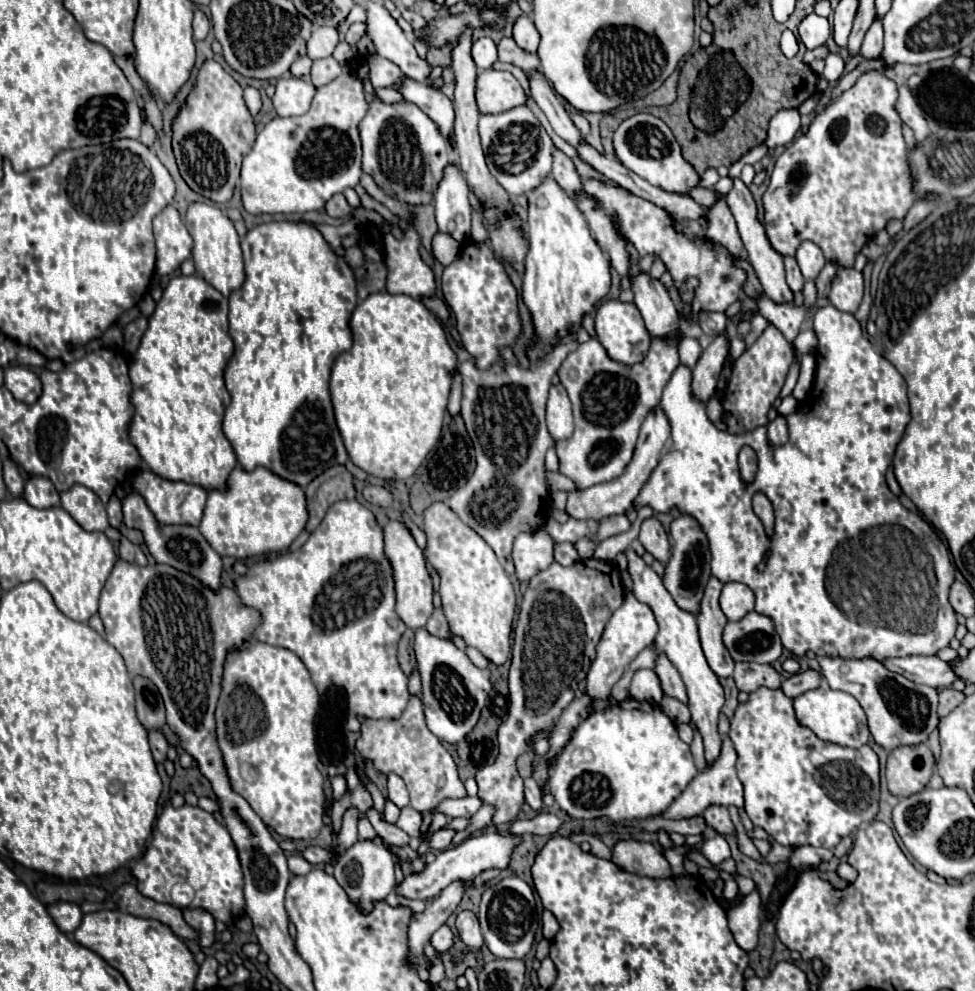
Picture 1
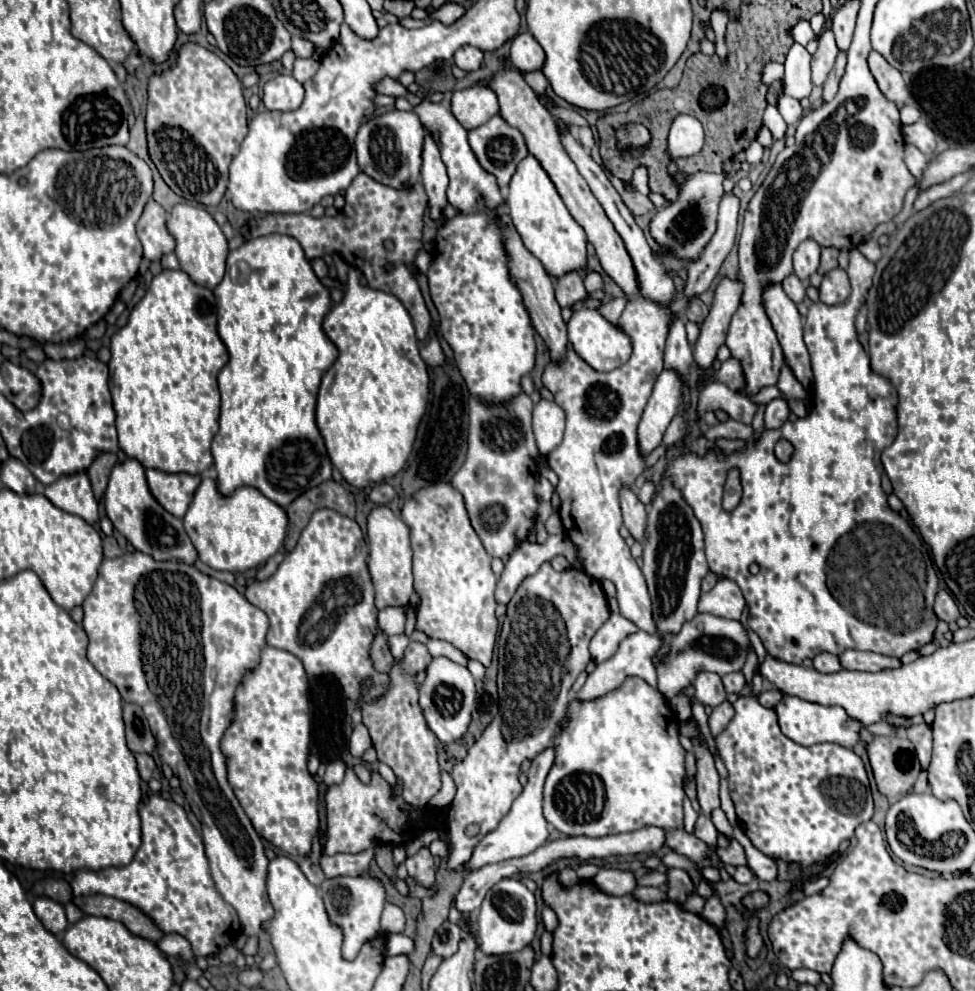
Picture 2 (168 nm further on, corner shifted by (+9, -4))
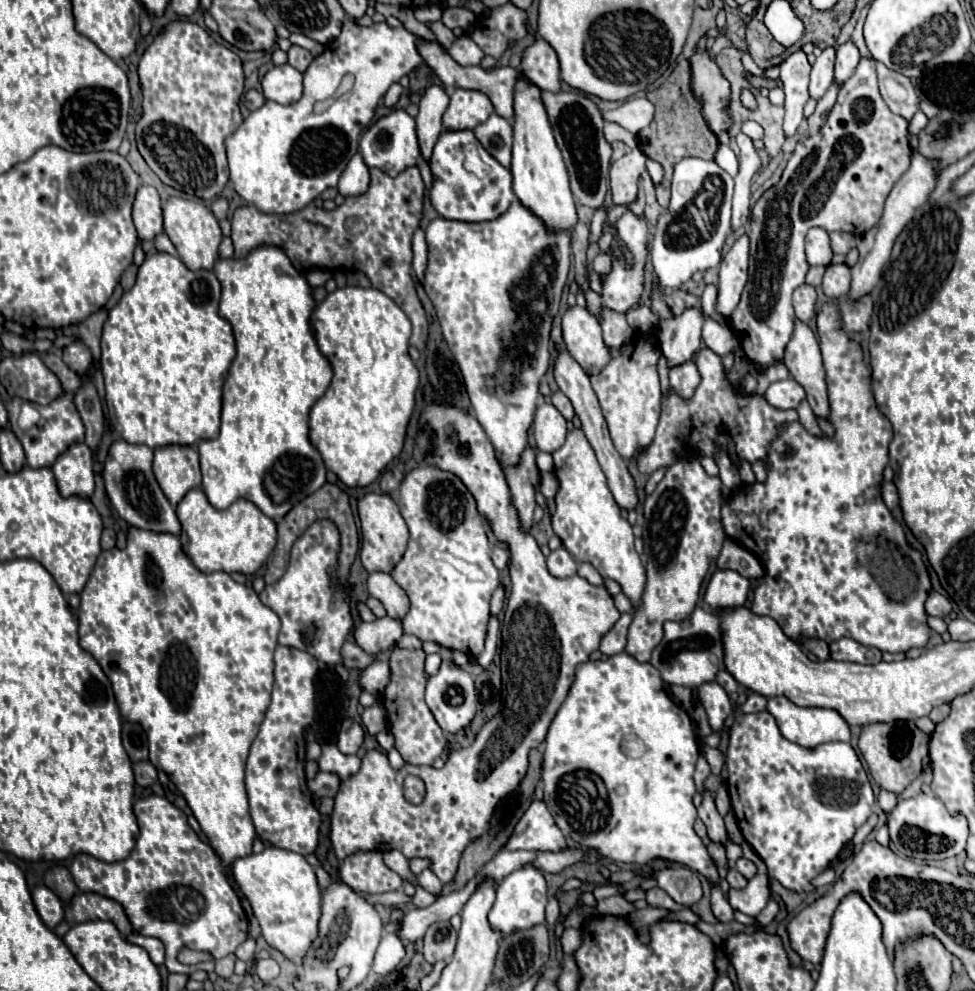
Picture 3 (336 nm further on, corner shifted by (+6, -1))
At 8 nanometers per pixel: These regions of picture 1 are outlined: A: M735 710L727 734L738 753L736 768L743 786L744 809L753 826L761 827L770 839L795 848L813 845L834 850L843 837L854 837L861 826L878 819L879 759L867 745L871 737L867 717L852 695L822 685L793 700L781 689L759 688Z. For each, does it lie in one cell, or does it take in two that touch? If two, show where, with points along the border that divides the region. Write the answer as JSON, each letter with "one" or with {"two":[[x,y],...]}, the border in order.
{"A":{"two":[[794,700],[792,704],[793,711],[797,720],[824,740],[850,747],[866,745]]}}

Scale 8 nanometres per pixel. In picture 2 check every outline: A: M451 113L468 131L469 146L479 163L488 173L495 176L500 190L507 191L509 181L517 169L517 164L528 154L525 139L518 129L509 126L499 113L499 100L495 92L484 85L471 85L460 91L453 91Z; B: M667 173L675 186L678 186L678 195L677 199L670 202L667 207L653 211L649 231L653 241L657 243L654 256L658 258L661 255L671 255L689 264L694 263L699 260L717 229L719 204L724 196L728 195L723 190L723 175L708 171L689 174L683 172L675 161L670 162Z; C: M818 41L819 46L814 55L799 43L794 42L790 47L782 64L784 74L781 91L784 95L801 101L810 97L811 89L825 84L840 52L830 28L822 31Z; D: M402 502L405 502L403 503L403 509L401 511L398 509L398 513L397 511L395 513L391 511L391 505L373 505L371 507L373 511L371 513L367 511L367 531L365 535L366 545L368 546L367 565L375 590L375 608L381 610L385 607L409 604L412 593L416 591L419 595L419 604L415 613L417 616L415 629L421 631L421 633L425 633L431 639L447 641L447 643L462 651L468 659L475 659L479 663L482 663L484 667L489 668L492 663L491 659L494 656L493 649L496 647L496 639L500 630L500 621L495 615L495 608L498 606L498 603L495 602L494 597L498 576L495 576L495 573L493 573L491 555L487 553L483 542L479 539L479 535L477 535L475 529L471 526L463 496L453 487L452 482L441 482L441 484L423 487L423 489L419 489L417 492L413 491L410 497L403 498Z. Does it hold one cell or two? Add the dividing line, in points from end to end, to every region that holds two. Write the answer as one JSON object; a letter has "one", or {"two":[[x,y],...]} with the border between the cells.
{"A":{"two":[[497,115],[495,114],[483,124],[468,132]]},"B":"one","C":{"two":[[812,55],[809,66],[811,81],[814,87]]},"D":{"two":[[398,512],[399,517],[408,526],[409,530],[414,590]]}}

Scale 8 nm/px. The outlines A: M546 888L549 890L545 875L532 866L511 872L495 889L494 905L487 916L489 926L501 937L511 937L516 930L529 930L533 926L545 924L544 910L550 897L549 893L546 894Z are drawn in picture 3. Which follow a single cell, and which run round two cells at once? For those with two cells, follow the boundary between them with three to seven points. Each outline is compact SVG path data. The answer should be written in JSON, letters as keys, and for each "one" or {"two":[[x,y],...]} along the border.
{"A":"one"}

